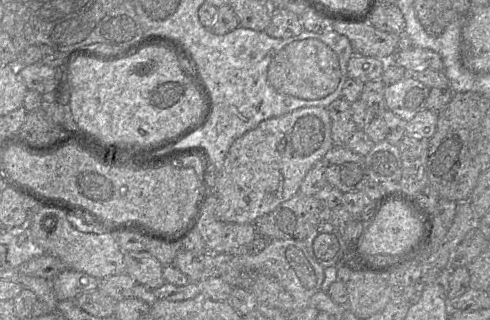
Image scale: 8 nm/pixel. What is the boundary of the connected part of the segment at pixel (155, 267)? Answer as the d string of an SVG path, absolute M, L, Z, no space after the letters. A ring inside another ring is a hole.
M149 252L124 253L125 272L129 274L136 283L142 284L152 290L161 287L165 283L163 278L164 265Z

